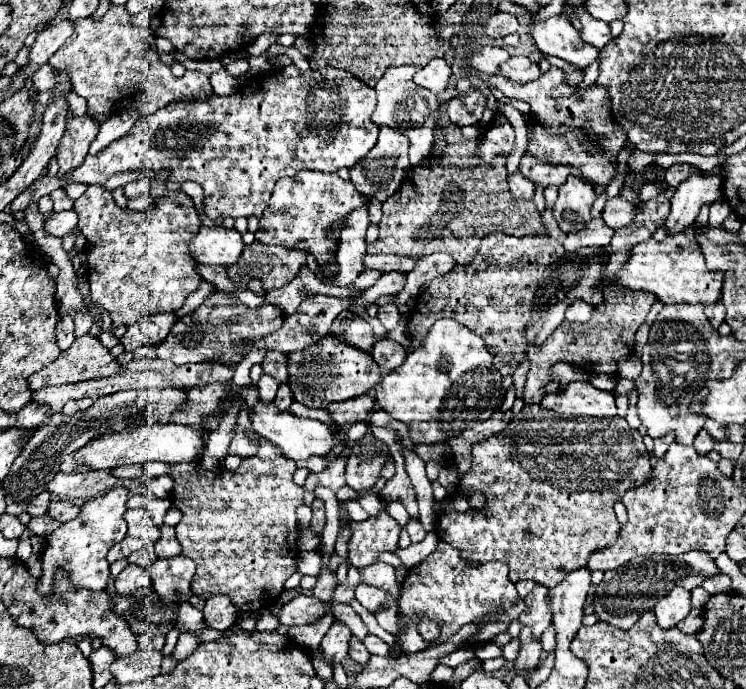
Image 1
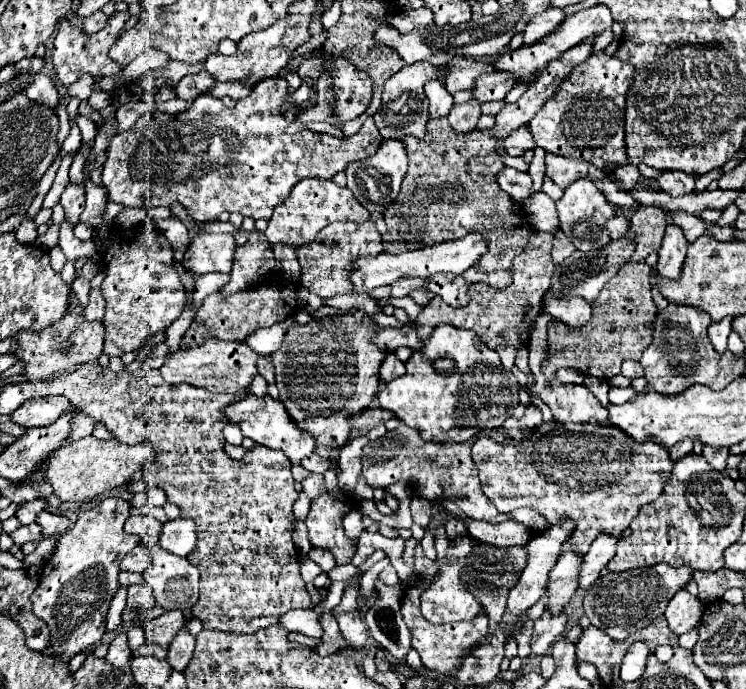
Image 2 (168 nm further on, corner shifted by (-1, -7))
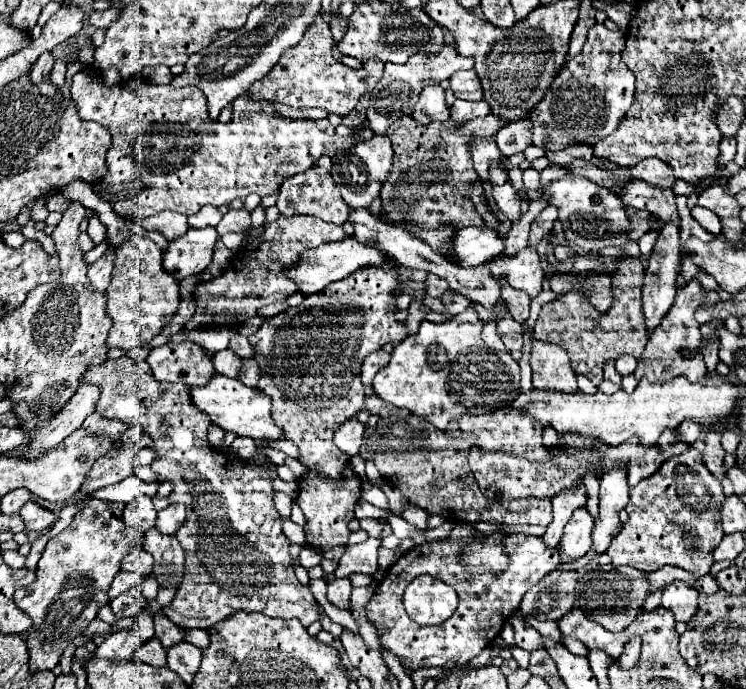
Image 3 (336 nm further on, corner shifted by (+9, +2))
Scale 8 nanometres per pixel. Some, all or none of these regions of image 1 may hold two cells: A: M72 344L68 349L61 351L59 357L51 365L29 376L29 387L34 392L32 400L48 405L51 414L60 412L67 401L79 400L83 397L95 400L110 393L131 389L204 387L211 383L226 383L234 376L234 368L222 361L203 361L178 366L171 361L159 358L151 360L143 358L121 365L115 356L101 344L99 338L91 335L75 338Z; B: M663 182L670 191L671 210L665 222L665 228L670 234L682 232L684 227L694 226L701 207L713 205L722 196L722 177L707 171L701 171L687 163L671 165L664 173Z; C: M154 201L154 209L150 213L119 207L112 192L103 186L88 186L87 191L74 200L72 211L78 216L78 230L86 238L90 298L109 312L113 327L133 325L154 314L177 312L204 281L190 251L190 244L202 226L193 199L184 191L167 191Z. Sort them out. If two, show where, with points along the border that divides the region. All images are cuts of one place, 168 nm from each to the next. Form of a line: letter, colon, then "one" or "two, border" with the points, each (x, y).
A: two, border (122, 365), (113, 374), (65, 384), (48, 385), (38, 388), (34, 392)
B: two, border (693, 167), (688, 175), (670, 191)
C: one

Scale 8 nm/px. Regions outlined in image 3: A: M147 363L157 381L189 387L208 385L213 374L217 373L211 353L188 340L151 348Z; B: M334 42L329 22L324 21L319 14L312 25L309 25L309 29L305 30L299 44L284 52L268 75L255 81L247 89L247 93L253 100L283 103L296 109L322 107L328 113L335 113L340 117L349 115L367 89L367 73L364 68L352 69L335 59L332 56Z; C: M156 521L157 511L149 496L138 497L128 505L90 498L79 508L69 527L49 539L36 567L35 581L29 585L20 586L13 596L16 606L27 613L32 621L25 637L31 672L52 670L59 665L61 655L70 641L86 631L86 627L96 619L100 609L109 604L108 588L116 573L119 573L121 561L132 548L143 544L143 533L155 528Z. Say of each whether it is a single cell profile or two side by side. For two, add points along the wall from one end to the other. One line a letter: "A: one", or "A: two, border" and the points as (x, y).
A: one
B: one
C: two, border (125, 505), (121, 510), (122, 520), (142, 533)

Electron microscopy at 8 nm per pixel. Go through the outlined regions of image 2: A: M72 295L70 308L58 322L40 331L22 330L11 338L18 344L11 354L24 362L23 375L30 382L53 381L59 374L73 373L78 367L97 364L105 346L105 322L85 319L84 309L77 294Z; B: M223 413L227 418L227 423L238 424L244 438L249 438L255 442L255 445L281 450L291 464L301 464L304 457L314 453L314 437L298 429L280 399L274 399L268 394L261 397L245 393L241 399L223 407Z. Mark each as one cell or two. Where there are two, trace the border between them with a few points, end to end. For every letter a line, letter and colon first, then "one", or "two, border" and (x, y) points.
A: one
B: one

